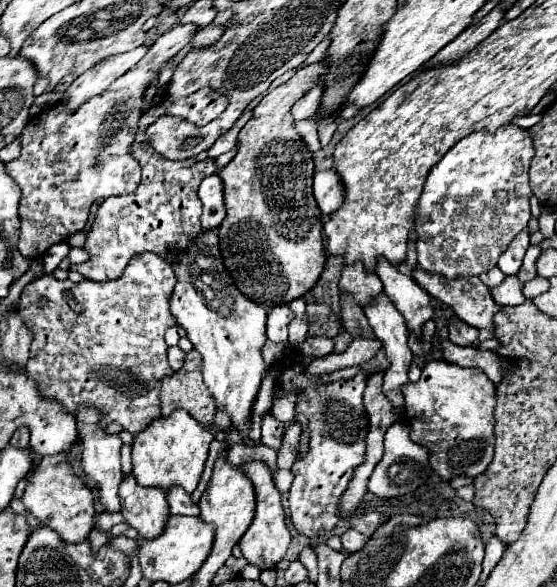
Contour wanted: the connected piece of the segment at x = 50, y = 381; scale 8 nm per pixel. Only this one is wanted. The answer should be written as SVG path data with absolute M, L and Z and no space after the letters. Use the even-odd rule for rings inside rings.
M141 253L131 259L125 267L125 273L115 281L95 283L95 281L57 281L53 275L43 275L31 281L19 303L19 315L27 327L33 331L27 375L35 381L39 393L45 399L53 399L67 409L67 413L77 417L79 405L89 405L101 411L101 423L119 423L131 435L137 435L147 427L151 419L161 415L159 391L161 379L171 375L173 369L167 363L167 343L163 339L165 331L175 325L175 317L169 311L171 291L177 279L171 265L165 259L159 259L155 253ZM63 291L71 291L75 301L83 307L81 313L75 313L63 297ZM39 297L47 297L47 307L39 307Z

